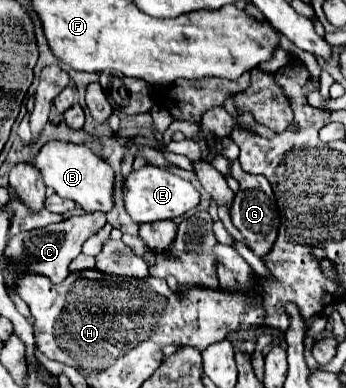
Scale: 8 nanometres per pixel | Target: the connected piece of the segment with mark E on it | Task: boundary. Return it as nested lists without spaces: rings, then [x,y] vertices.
[[[143,166],[141,170],[131,172],[131,176],[123,186],[123,198],[125,198],[125,208],[129,216],[139,224],[179,218],[189,210],[193,210],[195,206],[199,206],[199,200],[201,200],[199,192],[189,182],[157,166]]]

